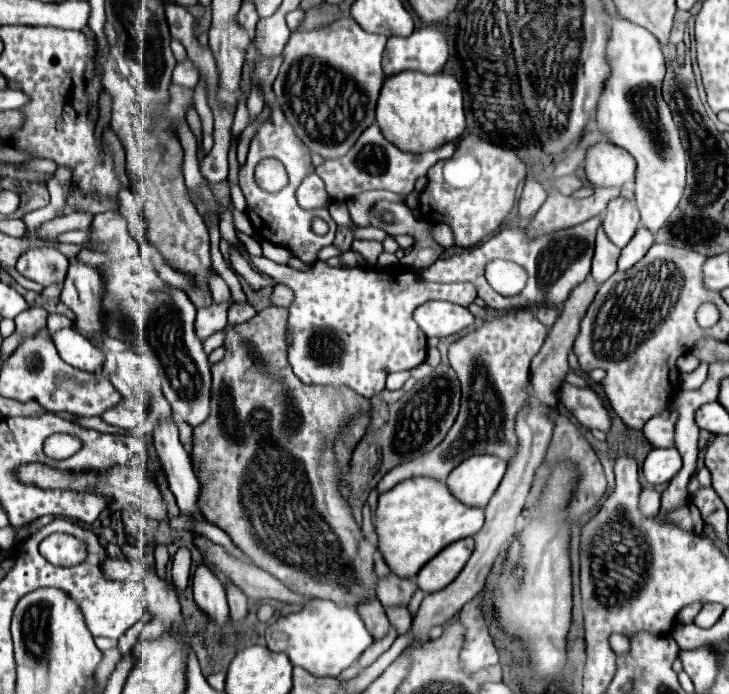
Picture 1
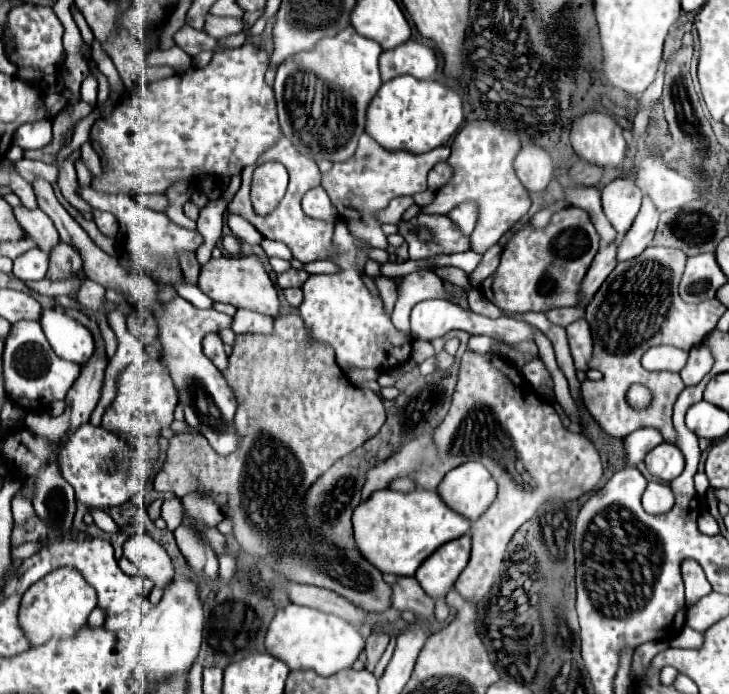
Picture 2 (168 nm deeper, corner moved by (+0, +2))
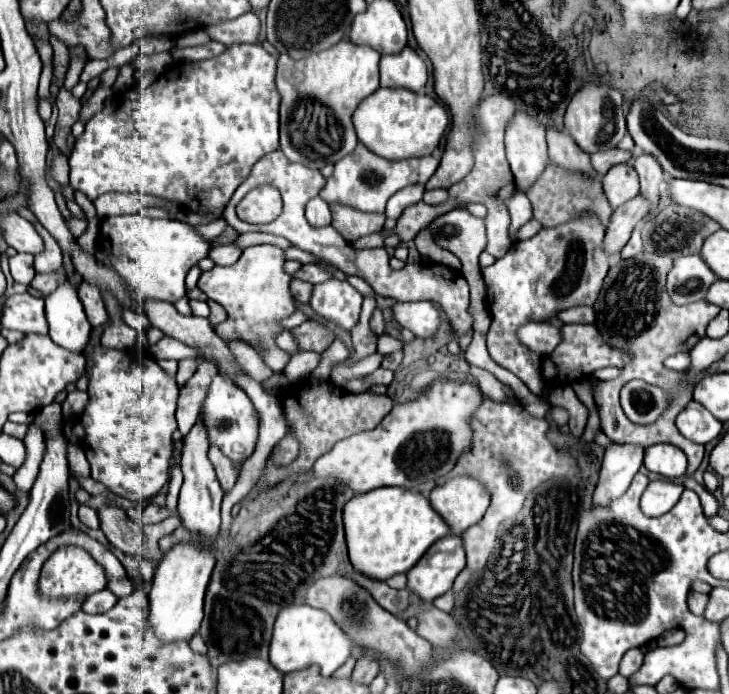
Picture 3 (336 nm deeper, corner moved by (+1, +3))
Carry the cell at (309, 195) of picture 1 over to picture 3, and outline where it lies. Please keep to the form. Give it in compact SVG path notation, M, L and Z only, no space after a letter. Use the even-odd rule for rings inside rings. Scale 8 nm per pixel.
M314 197L306 205L306 219L312 227L326 227L330 225L330 209L328 203L320 197Z

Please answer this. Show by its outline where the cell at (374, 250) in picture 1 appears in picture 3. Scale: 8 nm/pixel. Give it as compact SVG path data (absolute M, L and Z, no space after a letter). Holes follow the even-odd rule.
M358 143L358 147L348 157L340 159L334 165L334 173L328 177L328 183L320 191L320 197L324 201L338 201L338 203L350 205L364 213L384 213L386 201L396 191L412 183L426 183L436 171L436 167L438 167L438 157L434 155L426 155L418 159L404 159L404 161L388 161L384 157L374 155L362 143Z

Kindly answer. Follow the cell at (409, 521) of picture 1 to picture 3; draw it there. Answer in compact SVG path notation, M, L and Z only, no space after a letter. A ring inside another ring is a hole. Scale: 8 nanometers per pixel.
M380 487L364 495L354 495L342 511L348 557L352 567L378 581L406 573L438 539L450 533L444 519L432 509L430 501L418 491L402 487Z

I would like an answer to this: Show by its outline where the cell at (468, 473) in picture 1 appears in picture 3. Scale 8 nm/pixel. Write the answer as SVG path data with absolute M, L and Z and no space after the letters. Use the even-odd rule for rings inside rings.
M456 477L434 487L428 499L432 509L444 517L452 535L462 535L468 527L476 525L490 505L484 485L470 477Z

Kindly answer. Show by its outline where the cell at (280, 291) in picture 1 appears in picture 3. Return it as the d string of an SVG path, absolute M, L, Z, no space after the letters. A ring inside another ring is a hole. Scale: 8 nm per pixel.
M294 279L294 281L292 281L292 285L290 285L290 289L292 289L294 299L296 299L296 301L300 301L300 303L308 303L308 301L310 301L310 297L312 297L312 283L308 283L308 281Z

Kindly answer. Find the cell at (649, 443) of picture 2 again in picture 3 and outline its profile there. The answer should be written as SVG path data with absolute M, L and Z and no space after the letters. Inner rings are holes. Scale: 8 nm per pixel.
M612 445L606 449L602 467L600 467L600 477L598 485L594 489L594 507L606 507L620 495L630 485L630 479L638 473L642 467L642 457L644 457L644 447L640 445Z

